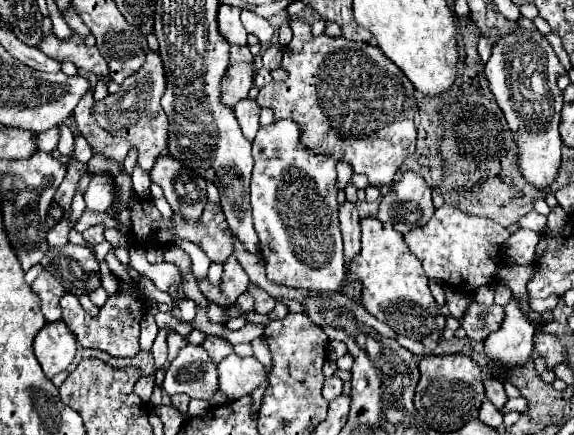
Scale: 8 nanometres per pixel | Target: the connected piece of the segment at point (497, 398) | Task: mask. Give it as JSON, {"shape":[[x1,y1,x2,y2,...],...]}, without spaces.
{"shape":[[486,378,486,380,484,380,484,388,486,388,486,398,488,398,496,408,502,408,504,402,508,400,502,382,496,380,496,378]]}

